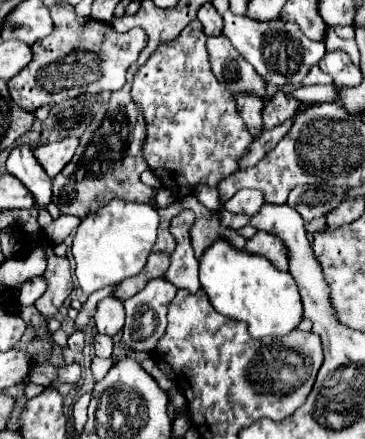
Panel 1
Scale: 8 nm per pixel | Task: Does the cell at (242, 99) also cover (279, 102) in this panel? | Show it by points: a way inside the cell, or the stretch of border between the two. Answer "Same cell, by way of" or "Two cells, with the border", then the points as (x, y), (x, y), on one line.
Two cells, with the border (263, 130), (263, 121), (261, 116), (262, 109), (264, 108), (266, 100)

